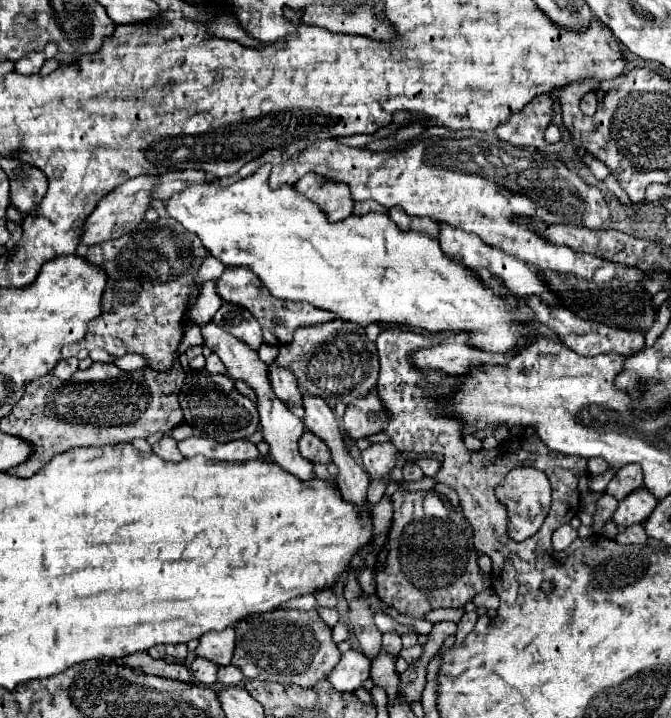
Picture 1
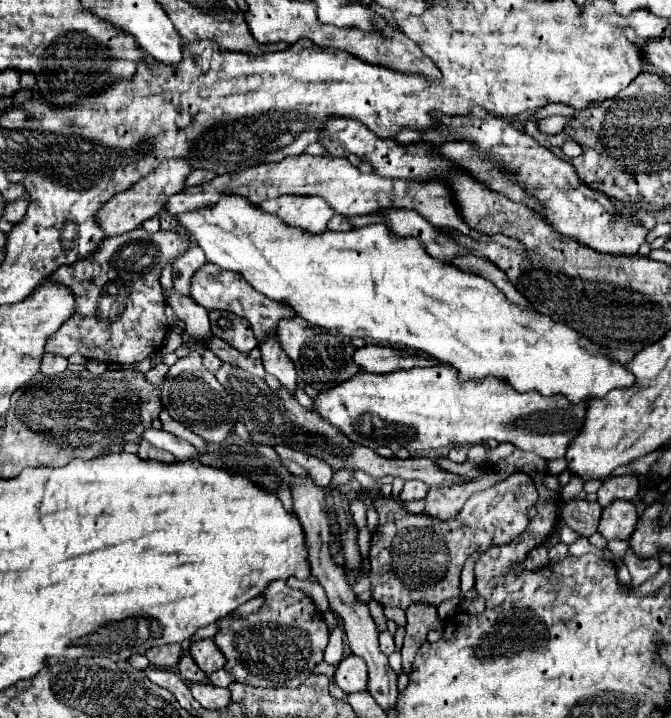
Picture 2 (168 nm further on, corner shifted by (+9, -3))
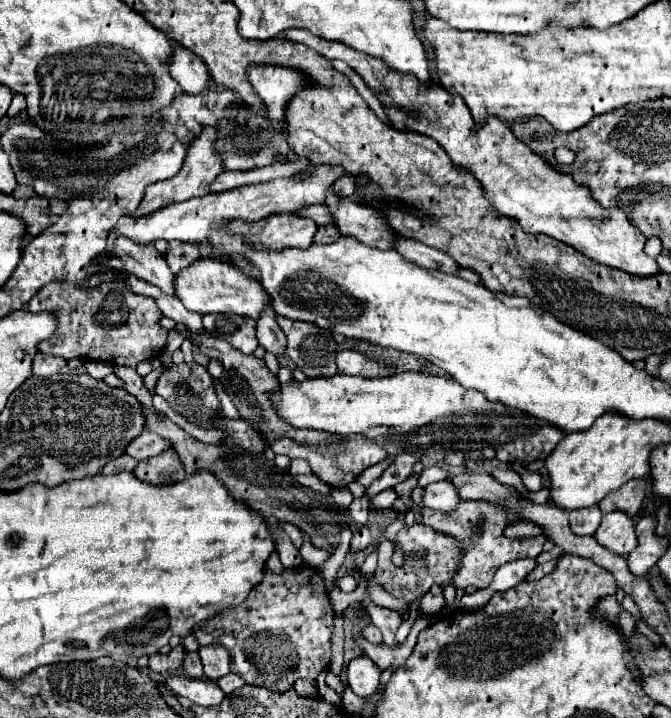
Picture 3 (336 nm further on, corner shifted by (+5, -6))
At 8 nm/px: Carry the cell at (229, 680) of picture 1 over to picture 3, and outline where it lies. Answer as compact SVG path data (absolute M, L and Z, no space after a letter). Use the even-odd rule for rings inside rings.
M227 673L225 677L221 677L221 679L217 681L217 685L229 695L229 693L233 693L235 689L243 687L243 685L245 685L245 679L241 679L241 677L235 675L235 673Z

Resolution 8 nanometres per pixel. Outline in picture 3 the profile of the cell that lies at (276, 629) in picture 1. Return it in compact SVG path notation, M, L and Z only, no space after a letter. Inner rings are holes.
M299 565L285 569L281 575L265 569L263 581L253 587L245 603L225 609L215 615L209 623L199 623L193 627L193 635L199 645L225 645L231 653L231 671L243 675L249 685L261 685L271 691L287 691L297 679L317 679L319 673L329 665L331 659L331 631L333 631L335 611L329 603L325 583L319 571L311 565Z

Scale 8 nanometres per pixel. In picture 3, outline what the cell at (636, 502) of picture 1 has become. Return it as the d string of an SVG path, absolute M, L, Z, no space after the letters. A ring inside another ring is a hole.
M621 511L603 515L603 521L593 537L597 539L599 545L623 557L629 555L637 547L635 523L629 515L621 515Z

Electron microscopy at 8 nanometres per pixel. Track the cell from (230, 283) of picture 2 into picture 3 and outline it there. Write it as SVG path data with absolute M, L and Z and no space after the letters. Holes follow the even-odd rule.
M197 259L193 265L181 269L175 275L175 297L195 313L237 313L259 319L265 305L271 303L263 287L241 273L237 267L219 259Z

